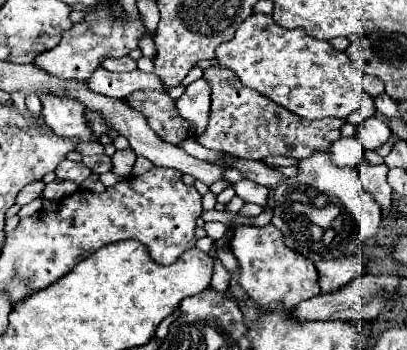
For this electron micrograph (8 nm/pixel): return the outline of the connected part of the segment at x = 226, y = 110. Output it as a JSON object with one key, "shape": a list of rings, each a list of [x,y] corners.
{"shape":[[[211,65],[205,69],[203,77],[211,85],[211,115],[205,133],[197,137],[197,141],[209,149],[252,160],[263,160],[269,155],[307,159],[315,151],[329,151],[331,143],[341,137],[339,127],[345,123],[343,119],[301,119],[239,83],[239,79],[235,79],[235,75],[225,67]]]}

